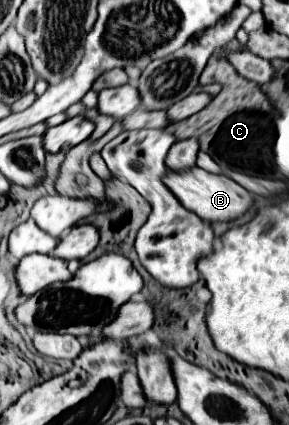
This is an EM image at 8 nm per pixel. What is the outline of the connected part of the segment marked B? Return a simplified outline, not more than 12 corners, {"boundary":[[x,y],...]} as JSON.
{"boundary":[[198,166],[164,182],[206,222],[244,216],[254,196]]}

